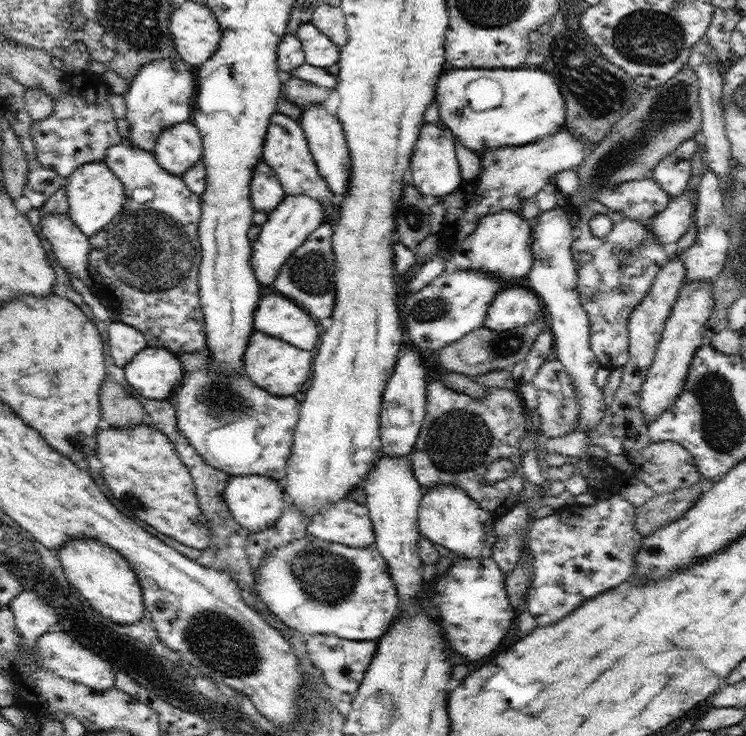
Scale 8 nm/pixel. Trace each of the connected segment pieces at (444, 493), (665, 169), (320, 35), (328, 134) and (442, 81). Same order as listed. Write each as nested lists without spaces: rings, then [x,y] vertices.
[[[436,483],[424,489],[420,507],[418,507],[420,534],[465,559],[492,556],[492,545],[496,540],[495,519],[492,513],[480,508],[480,505],[470,498],[464,489],[446,483]]]
[[[696,138],[684,141],[650,173],[656,184],[659,184],[670,198],[678,198],[688,188],[688,182],[693,176],[692,160],[696,150]]]
[[[310,22],[301,24],[296,34],[308,64],[326,69],[338,62],[340,58],[338,45],[316,25]]]
[[[318,103],[302,109],[302,117],[300,117],[299,123],[305,132],[318,173],[328,184],[334,197],[340,201],[343,200],[345,192],[347,192],[351,165],[350,152],[348,152],[346,136],[341,122],[338,120],[338,117],[330,114],[322,103]]]
[[[542,67],[448,69],[438,76],[434,101],[438,101],[443,127],[477,155],[492,148],[536,143],[566,125],[564,96],[559,94],[556,78]]]

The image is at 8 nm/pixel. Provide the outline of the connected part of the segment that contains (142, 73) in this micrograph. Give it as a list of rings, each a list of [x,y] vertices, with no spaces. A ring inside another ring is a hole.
[[[180,56],[171,59],[152,60],[136,73],[129,89],[124,94],[126,120],[130,126],[128,142],[144,151],[153,151],[160,133],[174,123],[183,123],[191,118],[195,102],[195,69]]]

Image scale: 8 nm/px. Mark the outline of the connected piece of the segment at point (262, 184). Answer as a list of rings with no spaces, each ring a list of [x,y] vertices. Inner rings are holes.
[[[260,160],[253,169],[251,179],[251,200],[255,210],[270,214],[285,198],[281,183],[273,169]]]

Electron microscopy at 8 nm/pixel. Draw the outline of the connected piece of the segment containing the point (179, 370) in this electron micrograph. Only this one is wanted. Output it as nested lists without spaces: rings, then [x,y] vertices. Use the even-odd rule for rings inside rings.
[[[146,347],[123,368],[126,380],[143,397],[168,400],[184,379],[182,363],[166,347]]]

